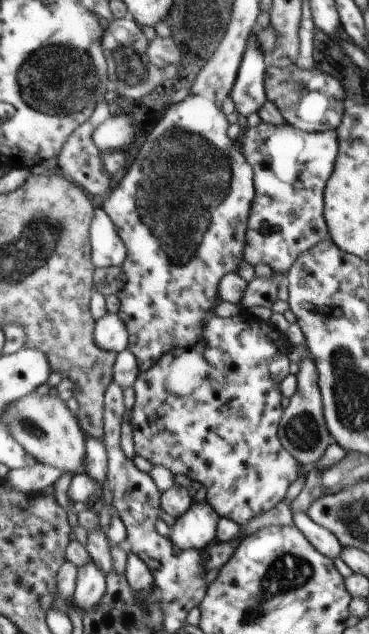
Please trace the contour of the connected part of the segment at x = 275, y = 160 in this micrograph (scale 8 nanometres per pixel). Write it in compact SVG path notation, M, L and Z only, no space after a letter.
M261 121L255 128L247 128L238 144L253 168L255 192L243 259L251 266L263 262L272 272L286 273L299 254L328 237L324 190L339 154L337 128L311 133L287 123L273 126Z

